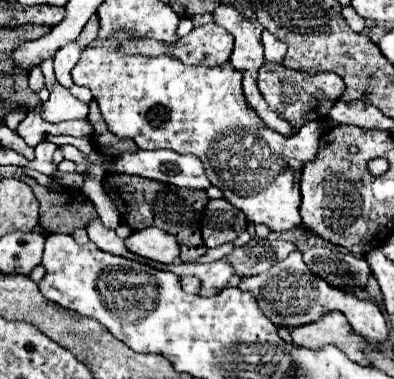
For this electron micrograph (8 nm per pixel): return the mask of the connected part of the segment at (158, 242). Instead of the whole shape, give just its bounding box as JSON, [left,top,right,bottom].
[125,228,179,264]

